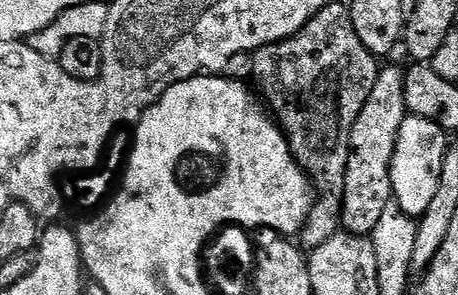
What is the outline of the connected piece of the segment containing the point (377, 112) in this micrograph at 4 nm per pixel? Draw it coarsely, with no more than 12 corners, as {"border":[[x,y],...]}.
{"border":[[383,67],[350,135],[342,228],[369,237],[392,203],[403,69]]}

